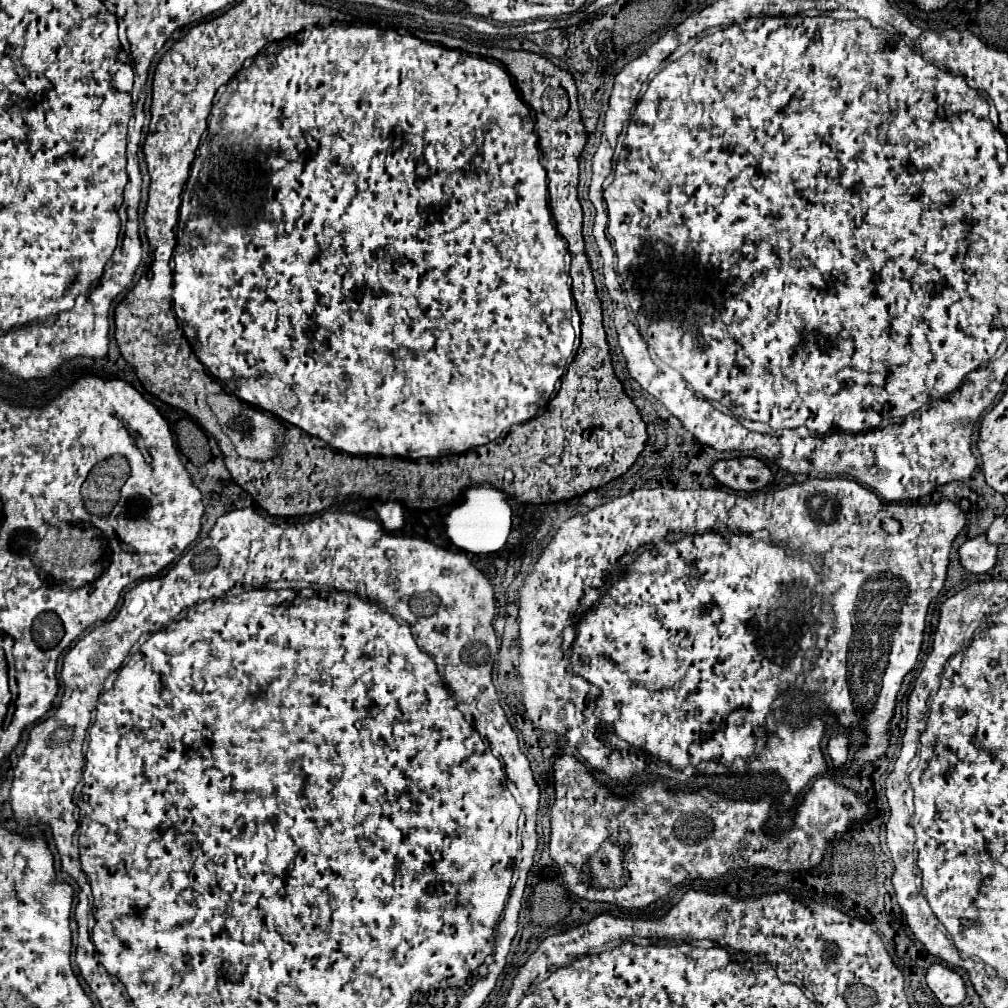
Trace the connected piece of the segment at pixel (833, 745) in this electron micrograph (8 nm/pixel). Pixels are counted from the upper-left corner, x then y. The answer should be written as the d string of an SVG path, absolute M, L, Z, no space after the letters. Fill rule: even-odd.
M837 736L829 740L829 756L833 760L835 766L843 766L847 760L847 738L845 736Z

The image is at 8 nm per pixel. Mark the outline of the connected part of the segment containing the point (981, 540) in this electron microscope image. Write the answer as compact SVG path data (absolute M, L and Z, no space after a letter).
M985 534L969 538L967 542L963 542L963 546L959 548L959 556L961 556L961 566L973 574L983 574L989 572L995 562L997 562L997 546L989 544Z

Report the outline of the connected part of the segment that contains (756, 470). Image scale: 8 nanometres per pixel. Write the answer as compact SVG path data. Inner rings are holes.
M739 456L729 460L717 460L711 466L711 474L733 490L759 490L771 482L771 470L755 456Z

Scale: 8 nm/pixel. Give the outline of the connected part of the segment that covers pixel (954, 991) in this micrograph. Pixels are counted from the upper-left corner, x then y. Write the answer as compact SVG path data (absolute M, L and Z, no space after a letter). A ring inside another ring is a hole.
M933 964L927 970L927 984L945 1006L959 1006L965 1000L963 978L943 964Z

